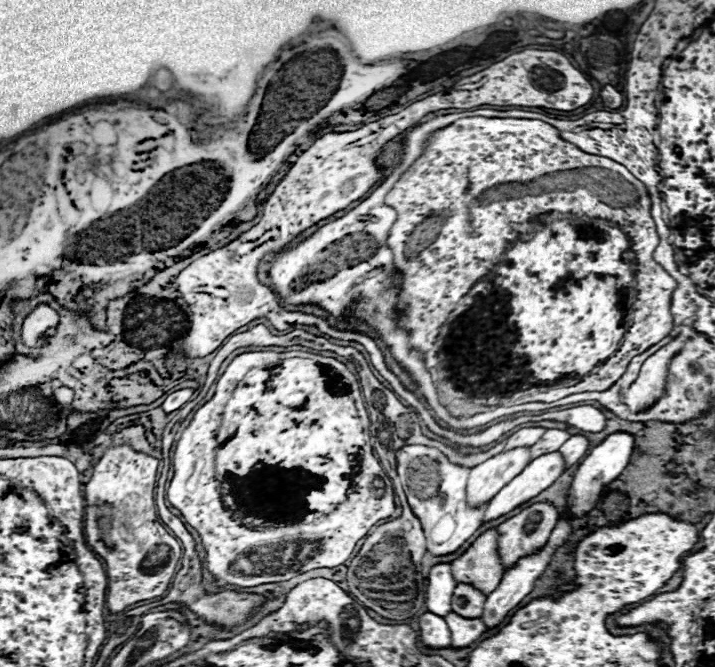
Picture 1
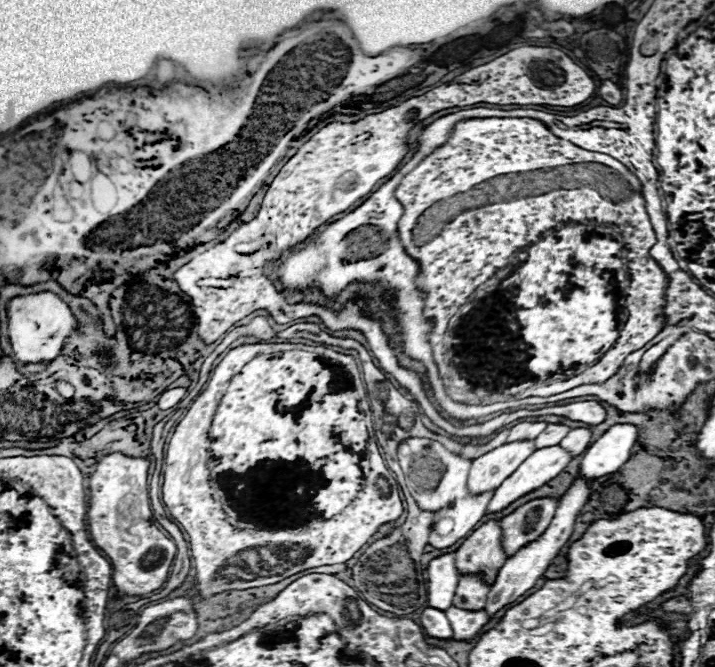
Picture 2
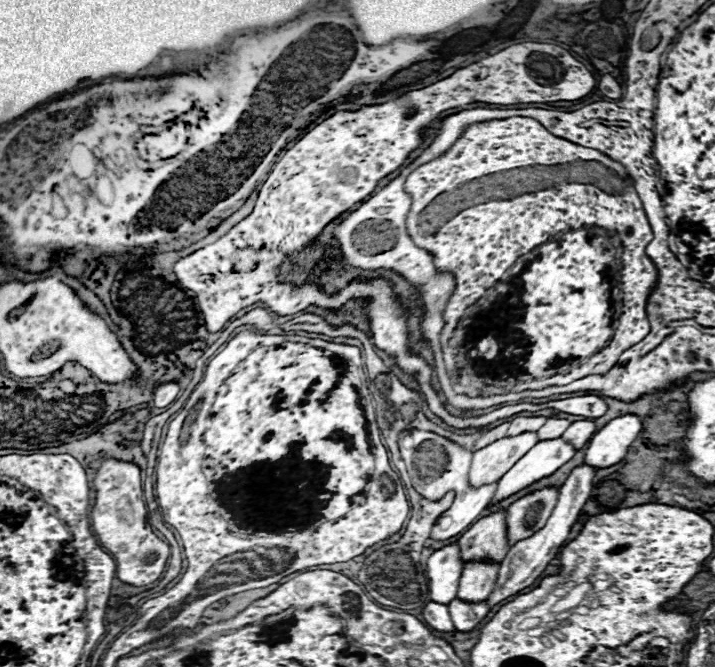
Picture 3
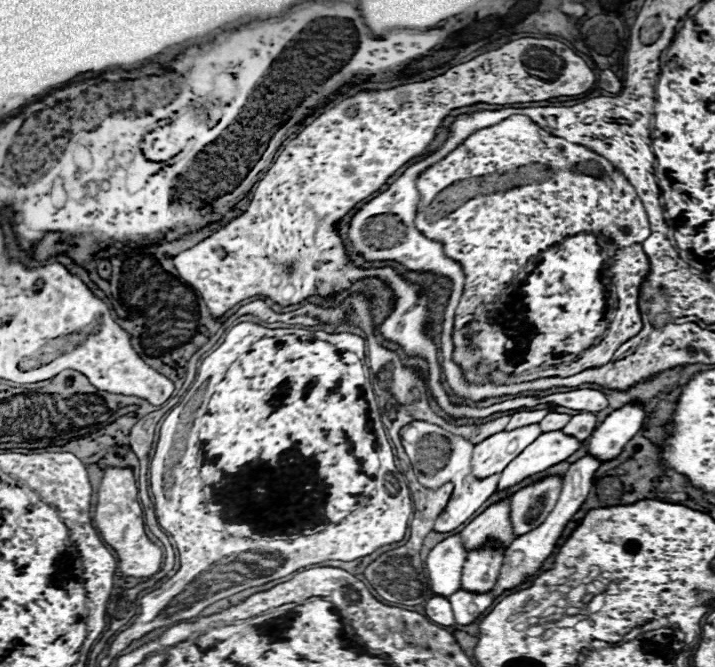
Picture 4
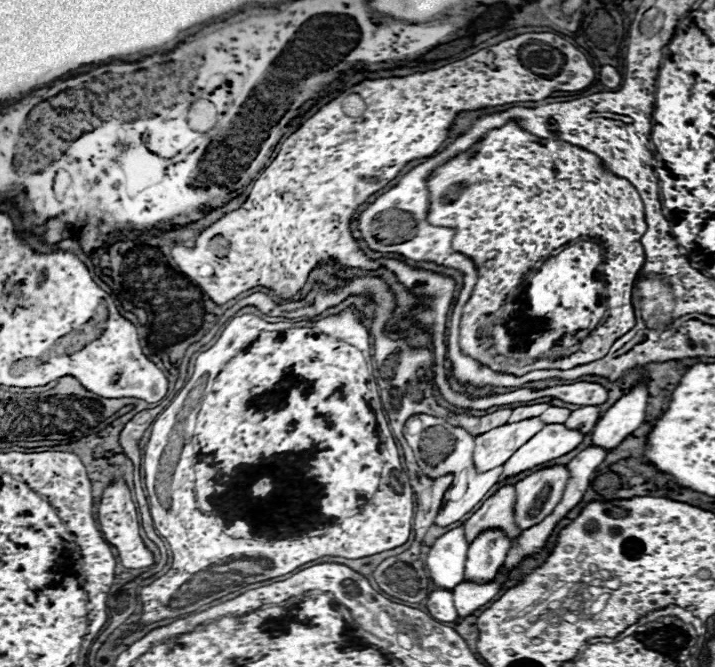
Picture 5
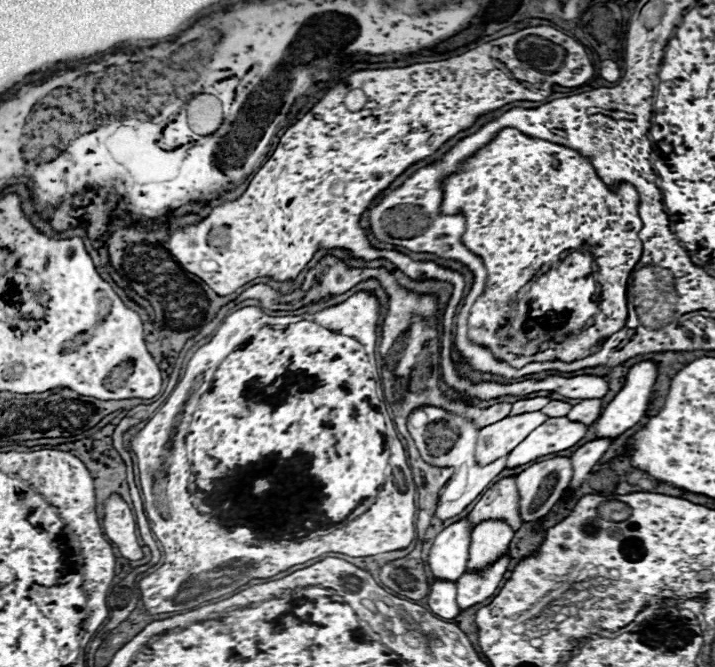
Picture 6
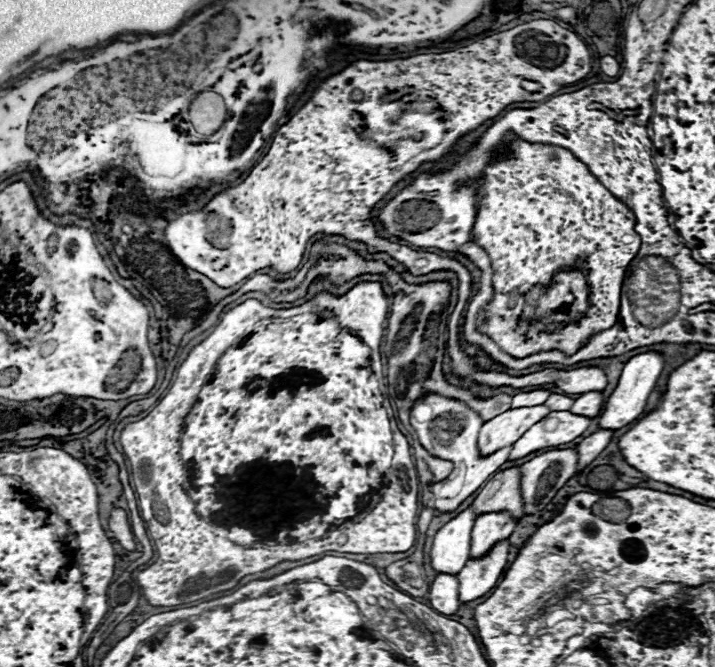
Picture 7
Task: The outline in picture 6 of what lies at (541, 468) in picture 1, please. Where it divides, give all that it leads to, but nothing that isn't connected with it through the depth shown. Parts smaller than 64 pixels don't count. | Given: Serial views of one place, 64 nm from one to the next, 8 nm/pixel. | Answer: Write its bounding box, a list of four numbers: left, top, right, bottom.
[506,416,588,468]

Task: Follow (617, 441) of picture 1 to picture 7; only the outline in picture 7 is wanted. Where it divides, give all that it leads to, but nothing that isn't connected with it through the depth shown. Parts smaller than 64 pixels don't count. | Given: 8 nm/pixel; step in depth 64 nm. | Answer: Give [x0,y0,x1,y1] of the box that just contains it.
[600,350,664,430]

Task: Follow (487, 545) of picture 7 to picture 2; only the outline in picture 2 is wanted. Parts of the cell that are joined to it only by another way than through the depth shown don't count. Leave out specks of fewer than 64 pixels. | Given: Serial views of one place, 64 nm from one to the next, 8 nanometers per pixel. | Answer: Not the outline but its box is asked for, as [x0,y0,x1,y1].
[452,574,490,610]

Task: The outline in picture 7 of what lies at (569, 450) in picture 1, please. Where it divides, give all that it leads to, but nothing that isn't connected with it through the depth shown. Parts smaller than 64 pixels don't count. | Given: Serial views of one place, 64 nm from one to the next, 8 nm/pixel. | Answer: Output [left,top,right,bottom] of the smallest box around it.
[572,392,604,416]

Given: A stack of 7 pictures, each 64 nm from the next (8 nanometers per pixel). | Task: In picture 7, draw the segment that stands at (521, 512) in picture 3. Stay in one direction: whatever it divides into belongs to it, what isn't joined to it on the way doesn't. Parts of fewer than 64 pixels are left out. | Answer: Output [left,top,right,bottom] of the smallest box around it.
[522,448,578,514]

